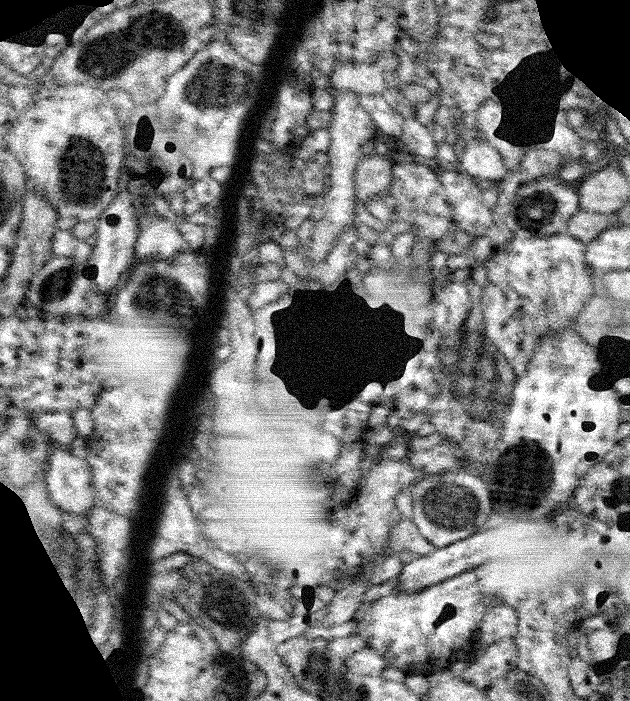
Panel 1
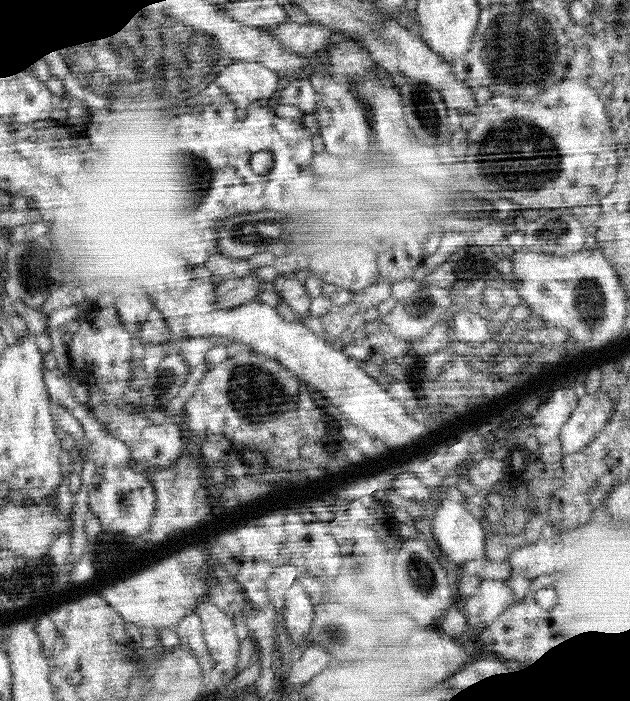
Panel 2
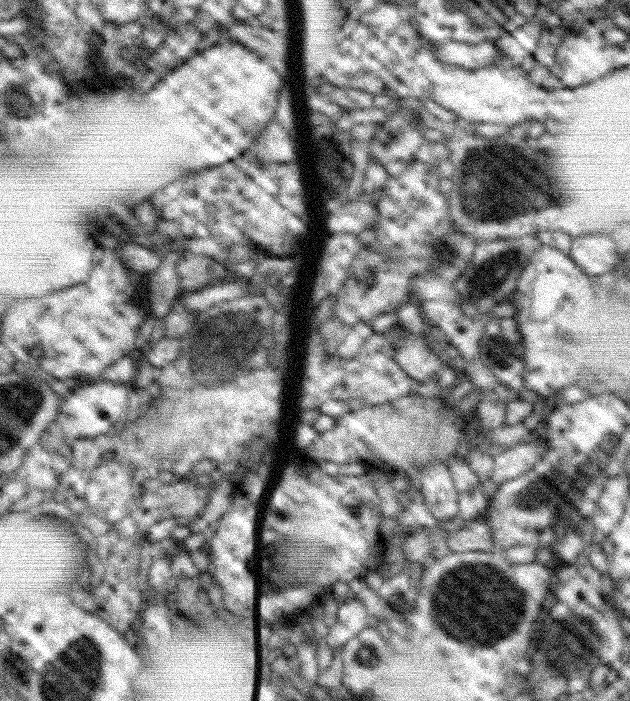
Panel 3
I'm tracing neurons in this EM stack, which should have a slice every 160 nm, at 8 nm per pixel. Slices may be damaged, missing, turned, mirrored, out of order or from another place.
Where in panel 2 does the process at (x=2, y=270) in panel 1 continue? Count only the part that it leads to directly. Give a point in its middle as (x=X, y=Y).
(x=447, y=15)

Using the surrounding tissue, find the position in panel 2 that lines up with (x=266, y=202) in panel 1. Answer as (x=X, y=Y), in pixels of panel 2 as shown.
(x=451, y=395)

